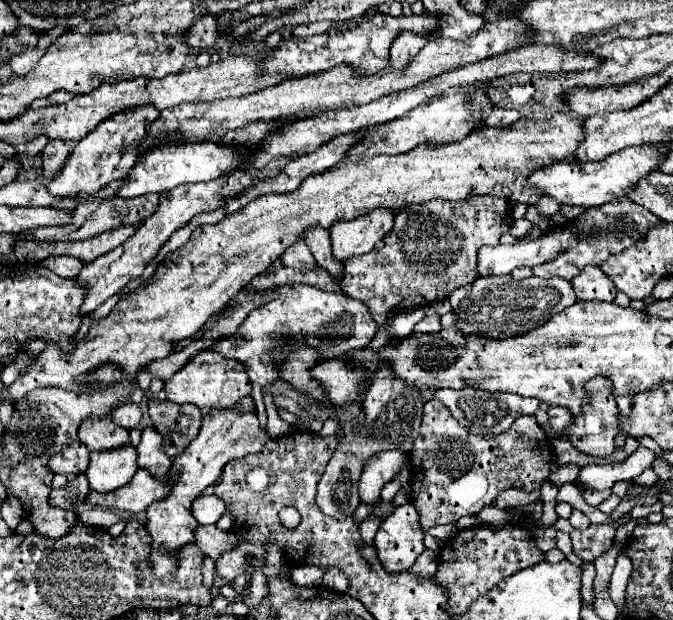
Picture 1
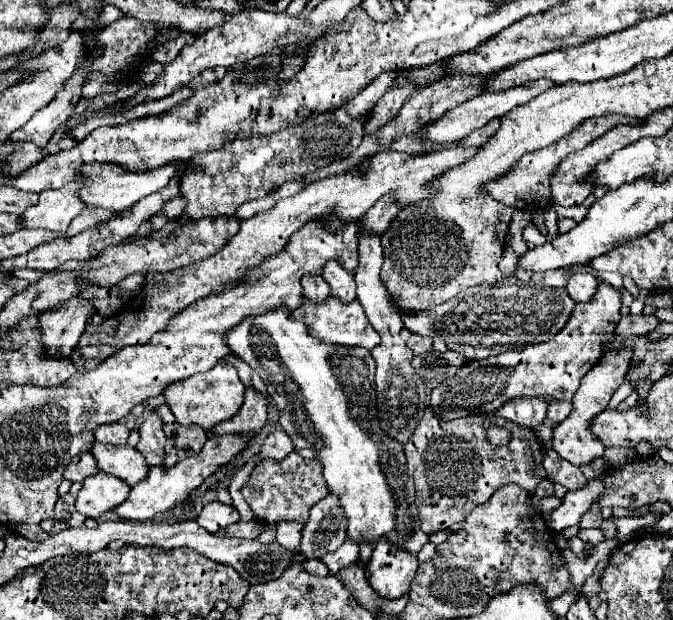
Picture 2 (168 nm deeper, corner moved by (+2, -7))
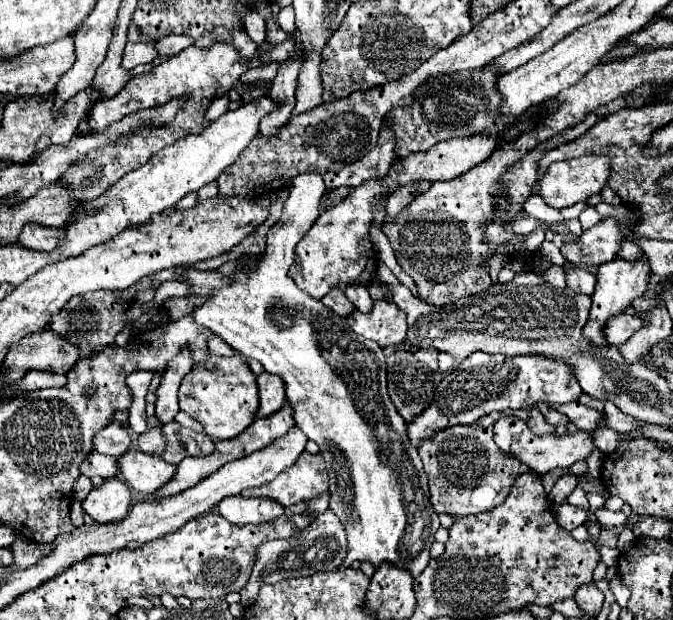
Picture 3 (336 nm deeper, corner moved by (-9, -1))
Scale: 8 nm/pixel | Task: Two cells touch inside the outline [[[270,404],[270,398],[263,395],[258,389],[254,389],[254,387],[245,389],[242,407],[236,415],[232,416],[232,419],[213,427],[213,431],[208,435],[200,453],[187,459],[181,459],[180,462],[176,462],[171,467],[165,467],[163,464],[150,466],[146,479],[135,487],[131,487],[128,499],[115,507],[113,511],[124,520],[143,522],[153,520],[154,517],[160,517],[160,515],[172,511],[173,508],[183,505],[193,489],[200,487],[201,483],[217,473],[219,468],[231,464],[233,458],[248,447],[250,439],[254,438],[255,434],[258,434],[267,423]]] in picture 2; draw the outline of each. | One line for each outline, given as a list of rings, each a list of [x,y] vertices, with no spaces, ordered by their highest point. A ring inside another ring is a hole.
[[[248,387],[245,389],[244,402],[232,419],[223,421],[213,427],[211,434],[258,434],[264,427],[268,407],[271,404],[270,398],[263,395],[258,389]]]
[[[210,433],[204,447],[197,455],[181,459],[180,462],[176,462],[171,467],[165,467],[163,464],[150,466],[146,479],[135,487],[131,487],[128,499],[115,507],[113,511],[120,518],[134,522],[150,521],[154,517],[160,517],[160,515],[172,511],[173,508],[183,505],[185,499],[190,497],[191,491],[200,487],[201,483],[204,483],[204,480],[208,479],[209,476],[217,473],[219,468],[231,464],[233,458],[242,453],[248,447],[250,439],[254,437],[255,434],[225,434],[217,436]]]

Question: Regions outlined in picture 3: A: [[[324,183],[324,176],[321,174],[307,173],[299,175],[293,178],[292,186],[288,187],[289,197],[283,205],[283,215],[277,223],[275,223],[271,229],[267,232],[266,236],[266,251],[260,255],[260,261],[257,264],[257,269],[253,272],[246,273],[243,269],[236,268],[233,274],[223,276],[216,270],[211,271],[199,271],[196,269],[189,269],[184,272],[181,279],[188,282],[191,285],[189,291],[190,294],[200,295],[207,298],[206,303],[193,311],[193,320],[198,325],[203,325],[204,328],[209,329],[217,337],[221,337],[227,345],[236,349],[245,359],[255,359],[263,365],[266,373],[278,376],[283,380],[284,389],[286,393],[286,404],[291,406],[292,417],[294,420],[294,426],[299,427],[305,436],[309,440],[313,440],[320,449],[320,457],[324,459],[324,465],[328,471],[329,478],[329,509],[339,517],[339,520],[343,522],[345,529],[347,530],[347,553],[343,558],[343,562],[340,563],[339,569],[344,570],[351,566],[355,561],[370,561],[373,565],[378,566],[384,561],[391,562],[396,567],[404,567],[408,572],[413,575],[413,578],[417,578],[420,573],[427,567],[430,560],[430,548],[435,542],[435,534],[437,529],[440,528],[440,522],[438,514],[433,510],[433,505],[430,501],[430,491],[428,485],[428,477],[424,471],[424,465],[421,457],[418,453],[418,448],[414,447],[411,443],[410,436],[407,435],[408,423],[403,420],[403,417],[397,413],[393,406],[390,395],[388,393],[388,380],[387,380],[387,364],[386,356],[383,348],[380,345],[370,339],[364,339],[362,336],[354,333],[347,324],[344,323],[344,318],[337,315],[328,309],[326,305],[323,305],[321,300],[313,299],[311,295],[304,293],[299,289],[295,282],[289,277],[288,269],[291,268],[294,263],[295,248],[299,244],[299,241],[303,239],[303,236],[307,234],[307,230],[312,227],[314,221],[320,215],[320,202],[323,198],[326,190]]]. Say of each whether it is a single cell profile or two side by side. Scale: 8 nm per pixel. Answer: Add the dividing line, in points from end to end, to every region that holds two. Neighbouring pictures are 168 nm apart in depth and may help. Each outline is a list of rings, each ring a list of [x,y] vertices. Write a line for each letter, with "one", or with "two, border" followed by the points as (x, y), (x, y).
A: one

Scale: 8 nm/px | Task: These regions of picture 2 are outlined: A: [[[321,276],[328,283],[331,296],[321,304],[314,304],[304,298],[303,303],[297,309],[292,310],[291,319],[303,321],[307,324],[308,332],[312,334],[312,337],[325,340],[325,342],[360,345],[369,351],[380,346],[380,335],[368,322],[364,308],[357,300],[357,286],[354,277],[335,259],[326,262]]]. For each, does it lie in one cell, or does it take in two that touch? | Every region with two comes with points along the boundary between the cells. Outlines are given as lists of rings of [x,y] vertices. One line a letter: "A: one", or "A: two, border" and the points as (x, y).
A: two, border (330, 296), (347, 303), (354, 299), (356, 300)

